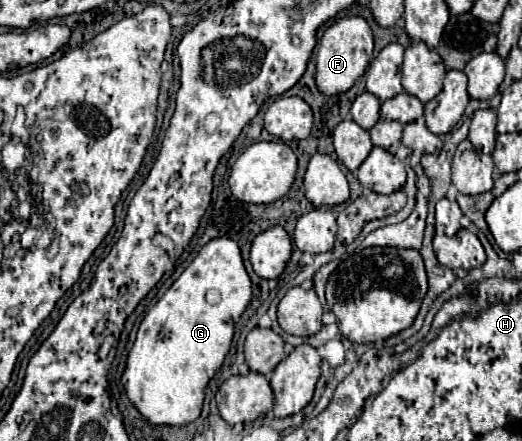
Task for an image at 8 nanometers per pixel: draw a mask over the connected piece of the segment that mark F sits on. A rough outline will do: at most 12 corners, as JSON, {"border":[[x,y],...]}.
{"border":[[348,16],[328,26],[316,54],[326,96],[352,88],[370,64],[372,30]]}

